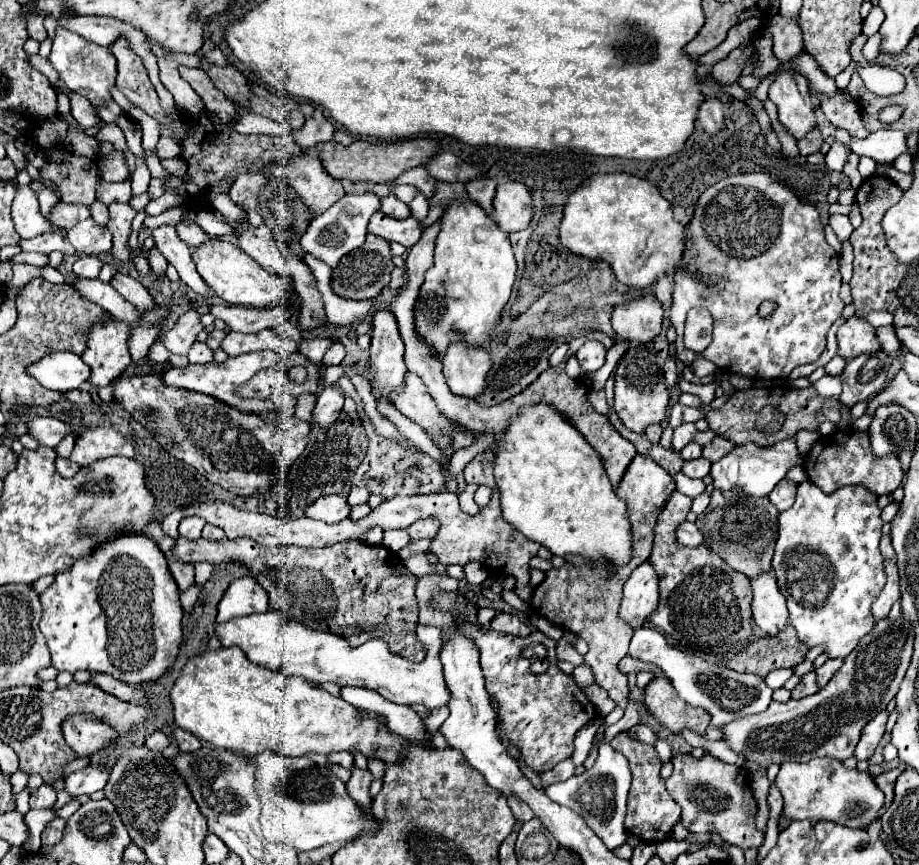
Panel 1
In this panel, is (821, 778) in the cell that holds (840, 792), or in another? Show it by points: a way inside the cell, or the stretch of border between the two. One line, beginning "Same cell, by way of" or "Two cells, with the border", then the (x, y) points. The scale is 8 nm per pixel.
Same cell, by way of (830, 789)

